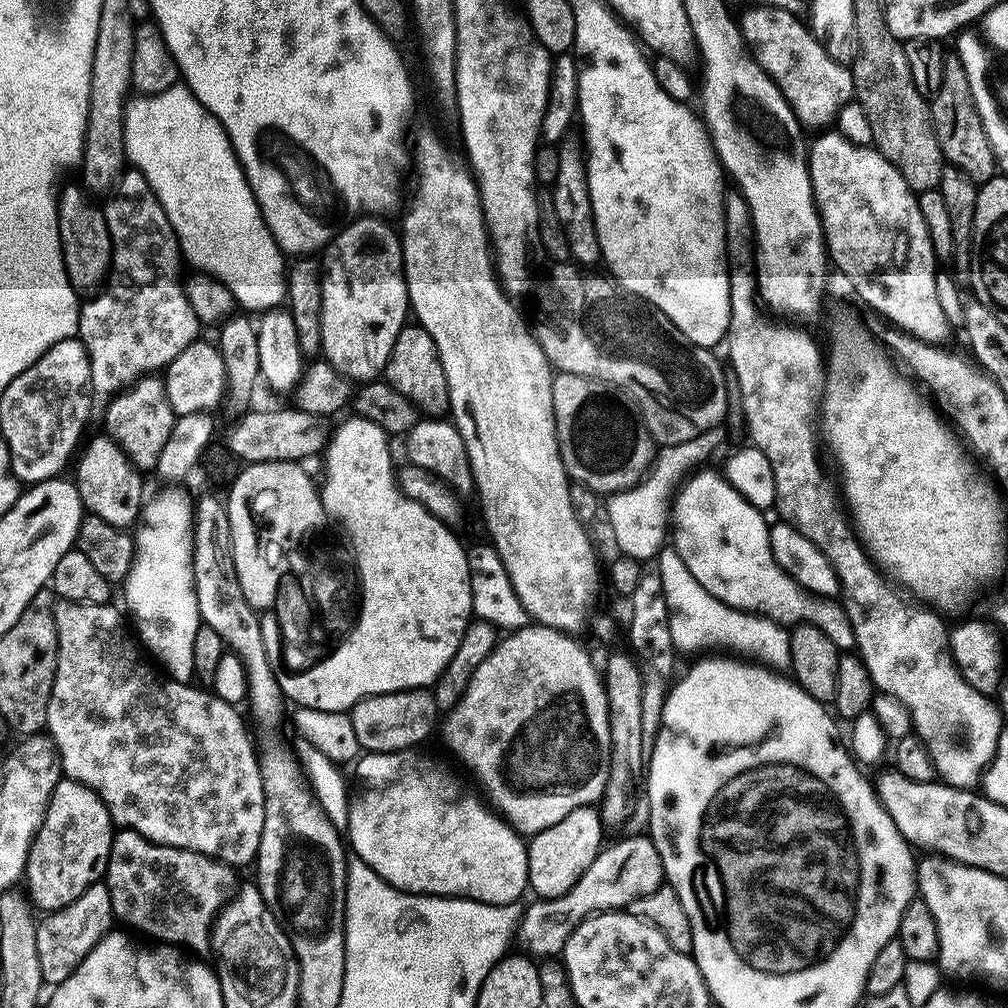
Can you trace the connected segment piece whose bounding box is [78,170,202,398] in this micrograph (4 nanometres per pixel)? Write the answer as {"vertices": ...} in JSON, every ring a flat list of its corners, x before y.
{"vertices":[[128,170,123,173,118,191,112,198,113,200,102,208,104,221,112,239,112,266,103,291,95,295,88,305,85,303,81,307,78,329,78,339,88,351,92,371,91,395,106,398,112,398,135,384,137,380,167,368,170,362,174,362,174,358,178,358,178,354,182,354,182,350,186,350,186,346,194,343,202,331,200,319,196,317,188,301,185,281,180,281,180,239,170,226,166,210,152,193,152,187,146,183,141,172]]}

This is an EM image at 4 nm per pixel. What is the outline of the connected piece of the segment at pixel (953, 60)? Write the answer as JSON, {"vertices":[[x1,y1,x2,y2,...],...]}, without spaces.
{"vertices":[[945,55,942,86,930,100,934,134,938,138,938,146,945,161,979,186,998,175,998,165,994,150,990,146,990,138,986,138,981,109,976,109,976,96,972,92,975,92,974,86,966,78,966,66,959,56]]}

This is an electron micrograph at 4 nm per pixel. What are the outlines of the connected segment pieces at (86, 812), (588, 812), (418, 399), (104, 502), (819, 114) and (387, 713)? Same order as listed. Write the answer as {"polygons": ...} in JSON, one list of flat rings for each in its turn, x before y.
{"polygons":[[[60,779,29,846,26,892,31,903,50,913,77,900,107,873,113,835,112,819,96,792,77,780]],[[595,807,575,808,562,818,562,822,554,822,546,830,536,833,527,841,528,850,528,883,537,897,553,900,569,892,582,878,582,874,594,862,601,852,600,839,606,835,606,829,600,822,600,813]],[[406,326,400,331,382,376,394,390,398,390,398,394,405,396,425,417,444,418,449,415,446,370,440,361,434,338,425,328]],[[107,434,96,437,88,448,89,452,77,464,74,475,81,504,91,515,102,518,102,522,110,522,110,526,115,528,131,529,141,519,146,503,141,473,132,467,123,452,116,447,116,441]],[[752,8,739,21,740,31,760,69,778,86,801,125,824,130,853,99,852,73,826,54,809,25,805,21,803,24,796,14,787,8]],[[423,687,409,688,402,692,383,692,380,696,368,696,364,700,359,700,355,706,350,709,350,715,354,726,354,734,361,749,365,753,370,752,402,752,412,750,415,744,420,744,432,732,432,727,437,727,438,709,436,706,436,697,431,691]]]}

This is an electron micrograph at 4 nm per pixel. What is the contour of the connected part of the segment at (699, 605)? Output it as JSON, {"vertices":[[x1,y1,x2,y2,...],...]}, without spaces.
{"vertices":[[665,546,661,548,658,563,660,563,658,571,662,590,665,592,666,606,668,607,669,630,673,649,681,648,684,652,700,652,703,648,729,648,732,652,741,652,744,655,741,657,751,658,772,670,782,670,778,668,787,669,789,667,790,646,788,645,788,637,790,632,787,627,775,624,765,616,739,612,737,608,726,606,718,598,711,596,694,578,694,574,690,574,690,570,686,570,686,562,682,562,682,558,676,552,675,547]]}

